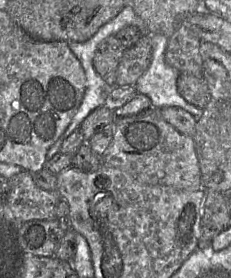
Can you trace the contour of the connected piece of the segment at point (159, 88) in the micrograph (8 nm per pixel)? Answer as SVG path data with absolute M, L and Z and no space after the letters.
M152 34L152 60L147 71L136 81L137 93L151 99L153 108L162 109L167 106L180 107L197 119L204 109L188 103L177 90L177 79L181 73L165 61L165 53L169 36Z

